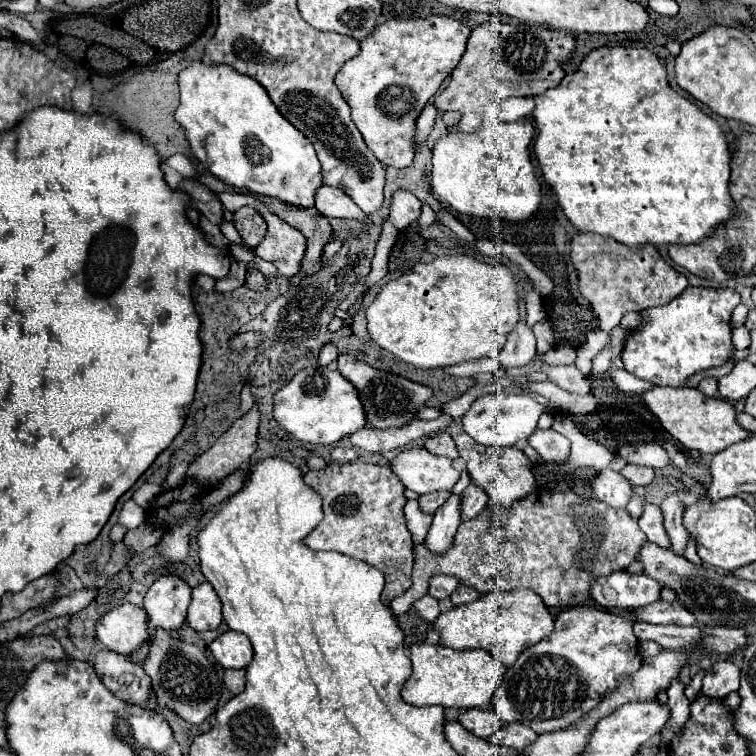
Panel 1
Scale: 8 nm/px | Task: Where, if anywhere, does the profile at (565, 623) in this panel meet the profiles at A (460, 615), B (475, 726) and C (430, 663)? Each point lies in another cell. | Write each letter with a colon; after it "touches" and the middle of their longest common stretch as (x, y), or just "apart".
A: touches (533, 645)
B: touches (497, 713)
C: touches (497, 686)

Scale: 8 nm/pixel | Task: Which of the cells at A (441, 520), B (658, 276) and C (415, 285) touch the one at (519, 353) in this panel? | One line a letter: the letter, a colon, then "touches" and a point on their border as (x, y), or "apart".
A: apart
B: apart
C: touches (509, 333)

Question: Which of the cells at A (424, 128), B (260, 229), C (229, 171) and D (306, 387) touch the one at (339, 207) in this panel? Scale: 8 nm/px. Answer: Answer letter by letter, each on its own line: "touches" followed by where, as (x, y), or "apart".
A: apart
B: apart
C: touches (314, 196)
D: apart

